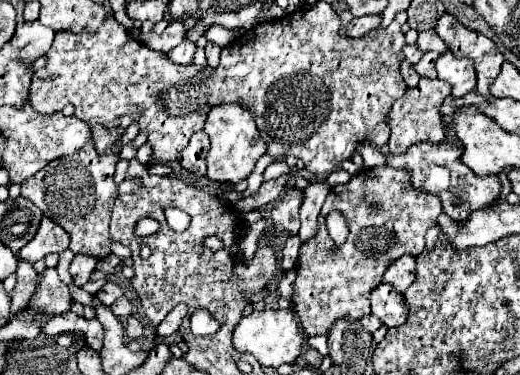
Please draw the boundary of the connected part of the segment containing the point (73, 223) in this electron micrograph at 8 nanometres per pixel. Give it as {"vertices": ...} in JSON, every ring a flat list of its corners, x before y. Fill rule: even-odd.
{"vertices":[[87,144,87,148,81,148,73,156,51,160,43,170,21,184,21,196,31,200,47,218,67,230,67,234,71,236,69,250,75,254,83,252,95,258,105,258,107,254,111,254,109,218,117,192,117,186,113,182,117,152,119,150,113,146,113,152,107,150,103,156,97,156,95,146]]}

